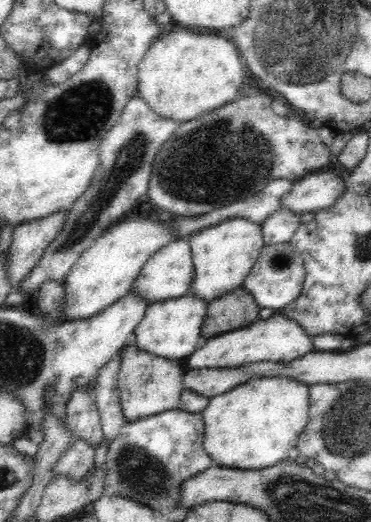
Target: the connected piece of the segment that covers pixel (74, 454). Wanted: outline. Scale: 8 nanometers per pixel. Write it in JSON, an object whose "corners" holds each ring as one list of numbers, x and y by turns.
{"corners":[[75,438,72,445,59,457,51,476,67,475,69,479,81,480,93,468,95,447,83,439]]}

